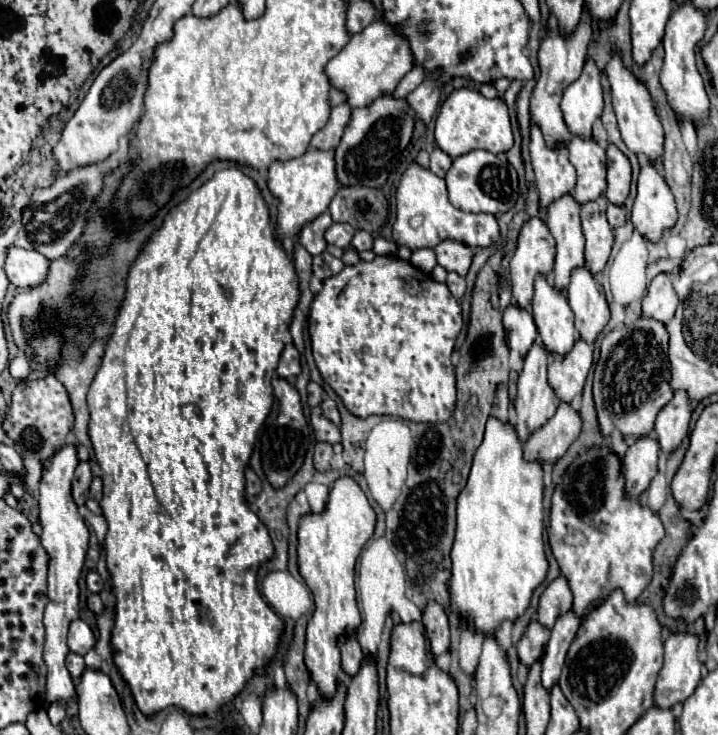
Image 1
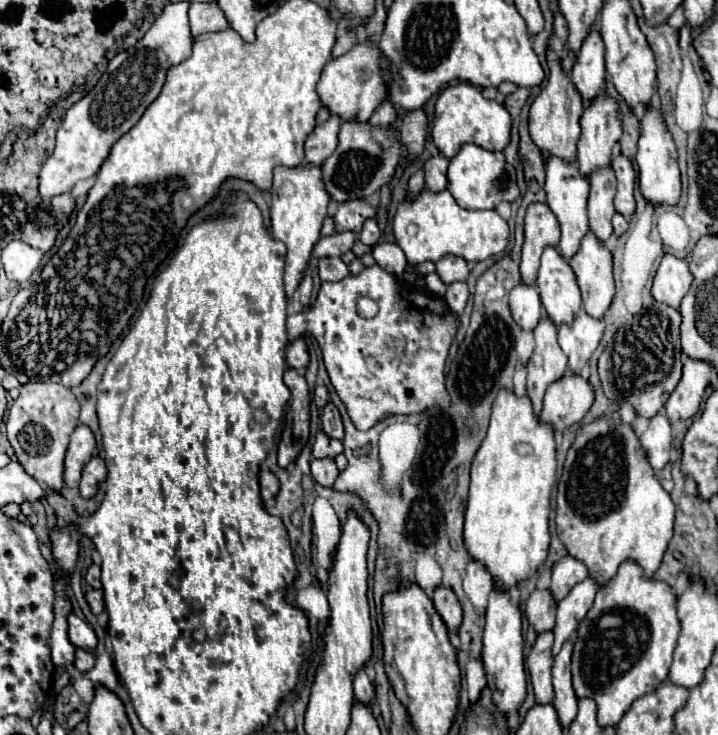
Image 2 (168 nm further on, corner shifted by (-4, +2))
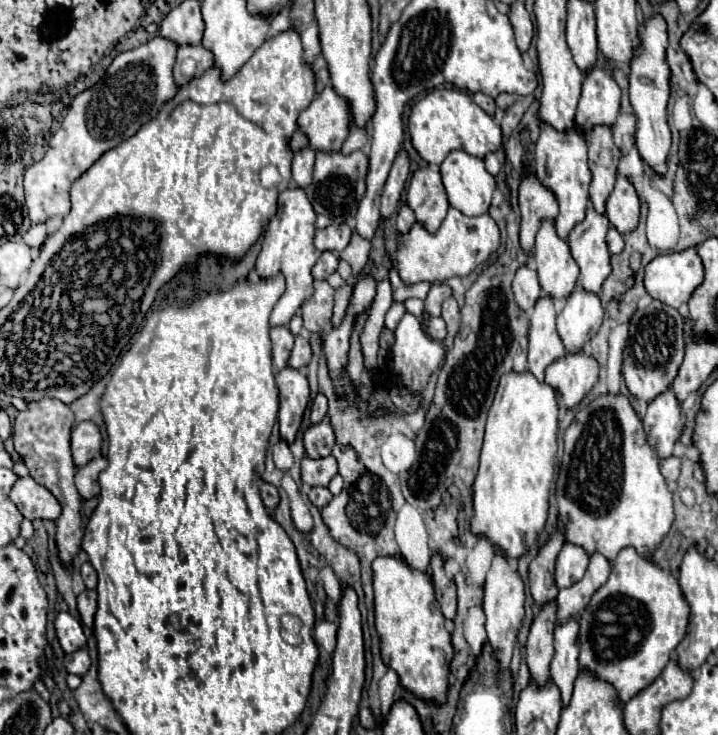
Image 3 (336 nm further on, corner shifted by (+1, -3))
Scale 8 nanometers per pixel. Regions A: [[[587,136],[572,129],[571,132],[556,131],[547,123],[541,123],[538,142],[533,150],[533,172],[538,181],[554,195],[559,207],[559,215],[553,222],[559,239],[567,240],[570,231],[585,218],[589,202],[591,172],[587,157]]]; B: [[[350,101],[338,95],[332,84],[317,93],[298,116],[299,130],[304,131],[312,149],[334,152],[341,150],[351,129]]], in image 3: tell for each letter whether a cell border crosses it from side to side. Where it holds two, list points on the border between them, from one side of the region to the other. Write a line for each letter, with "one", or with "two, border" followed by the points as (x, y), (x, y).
A: one
B: one

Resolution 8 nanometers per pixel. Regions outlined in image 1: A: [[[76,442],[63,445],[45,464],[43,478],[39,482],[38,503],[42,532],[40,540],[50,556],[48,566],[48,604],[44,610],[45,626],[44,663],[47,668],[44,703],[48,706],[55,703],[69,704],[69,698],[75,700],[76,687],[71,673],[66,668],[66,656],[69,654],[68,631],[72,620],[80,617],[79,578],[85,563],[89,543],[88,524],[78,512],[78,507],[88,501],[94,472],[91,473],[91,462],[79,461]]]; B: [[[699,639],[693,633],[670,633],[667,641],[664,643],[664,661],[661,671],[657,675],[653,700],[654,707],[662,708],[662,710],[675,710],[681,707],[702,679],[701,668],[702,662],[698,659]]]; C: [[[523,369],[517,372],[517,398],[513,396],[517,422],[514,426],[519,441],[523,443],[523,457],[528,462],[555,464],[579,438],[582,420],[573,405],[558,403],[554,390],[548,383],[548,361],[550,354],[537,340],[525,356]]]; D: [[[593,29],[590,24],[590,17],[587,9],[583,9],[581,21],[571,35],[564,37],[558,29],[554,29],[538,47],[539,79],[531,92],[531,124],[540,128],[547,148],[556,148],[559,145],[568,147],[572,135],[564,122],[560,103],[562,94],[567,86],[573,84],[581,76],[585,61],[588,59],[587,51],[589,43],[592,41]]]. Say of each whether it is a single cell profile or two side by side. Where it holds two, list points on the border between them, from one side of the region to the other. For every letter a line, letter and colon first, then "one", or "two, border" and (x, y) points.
A: two, border (80, 461), (74, 469), (71, 481), (71, 496), (77, 507)
B: one
C: two, border (559, 403), (554, 413), (524, 443)
D: one

